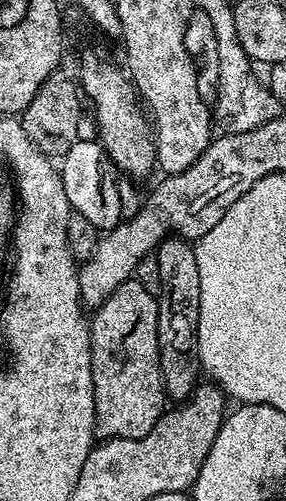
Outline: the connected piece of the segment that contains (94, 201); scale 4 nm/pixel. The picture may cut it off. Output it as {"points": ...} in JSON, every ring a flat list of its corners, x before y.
{"points":[[79,139,76,143,72,143,72,147,68,147,68,151,60,159,60,172,64,183,64,195,68,195,68,203,73,212,84,215,84,219,88,219,88,223,92,223,100,231,115,229,120,224,123,218,120,191,118,190,119,182,116,178,114,179,114,176,116,176,114,162,107,157,105,149,97,140]]}

